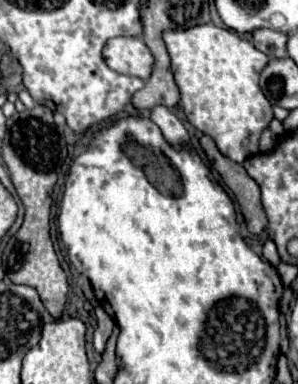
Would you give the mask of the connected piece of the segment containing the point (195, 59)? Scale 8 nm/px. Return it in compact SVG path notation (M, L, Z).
M214 23L164 31L162 37L172 59L172 73L180 89L180 105L186 119L210 135L228 159L244 163L250 155L258 155L260 133L274 118L273 105L258 85L258 75L268 57L250 41Z

